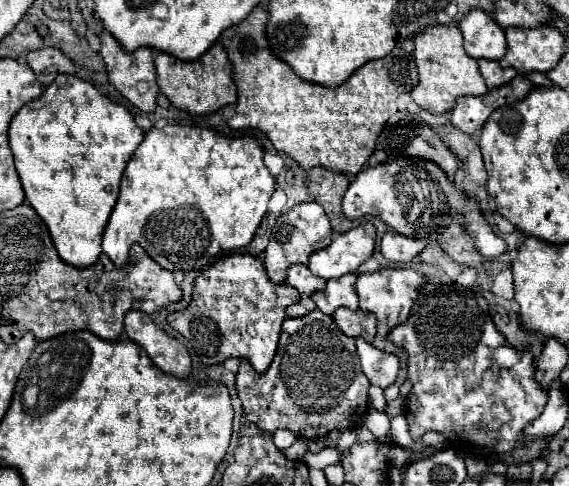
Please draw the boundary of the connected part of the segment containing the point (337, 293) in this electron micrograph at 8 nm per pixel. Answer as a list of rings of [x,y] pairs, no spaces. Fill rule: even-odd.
[[[354,275],[330,279],[326,283],[326,289],[316,291],[312,295],[312,301],[326,315],[332,315],[338,307],[348,307],[352,311],[358,309],[358,297],[356,297],[356,291],[354,291]]]

